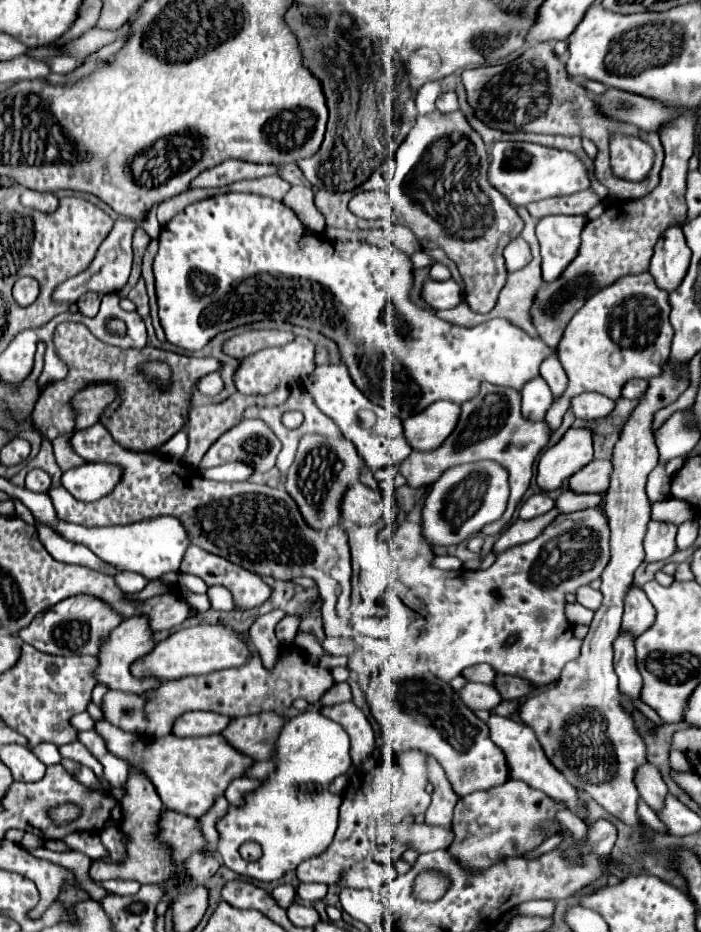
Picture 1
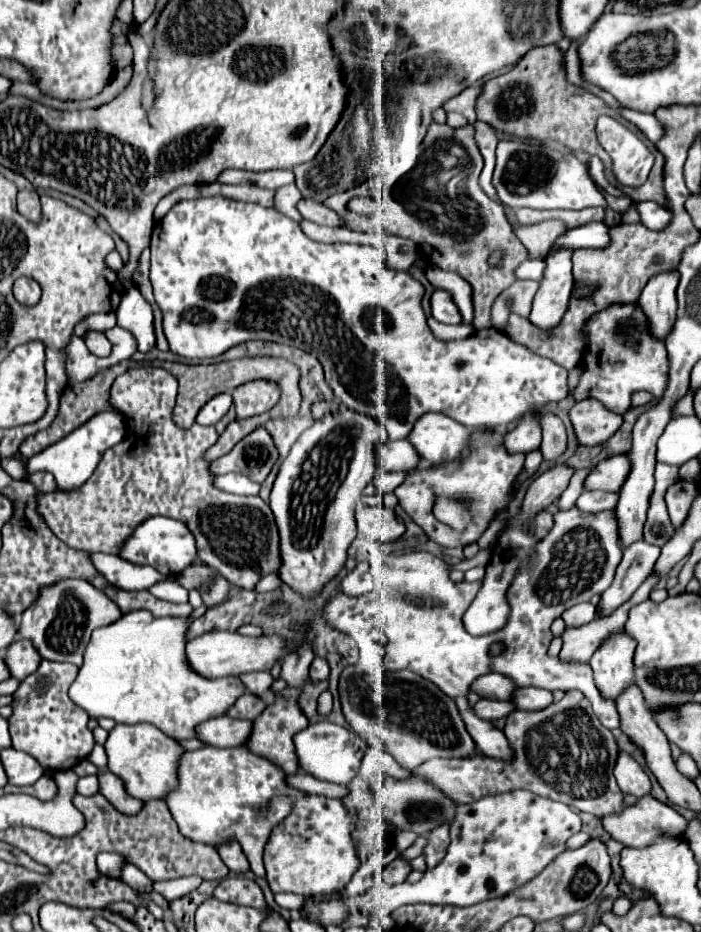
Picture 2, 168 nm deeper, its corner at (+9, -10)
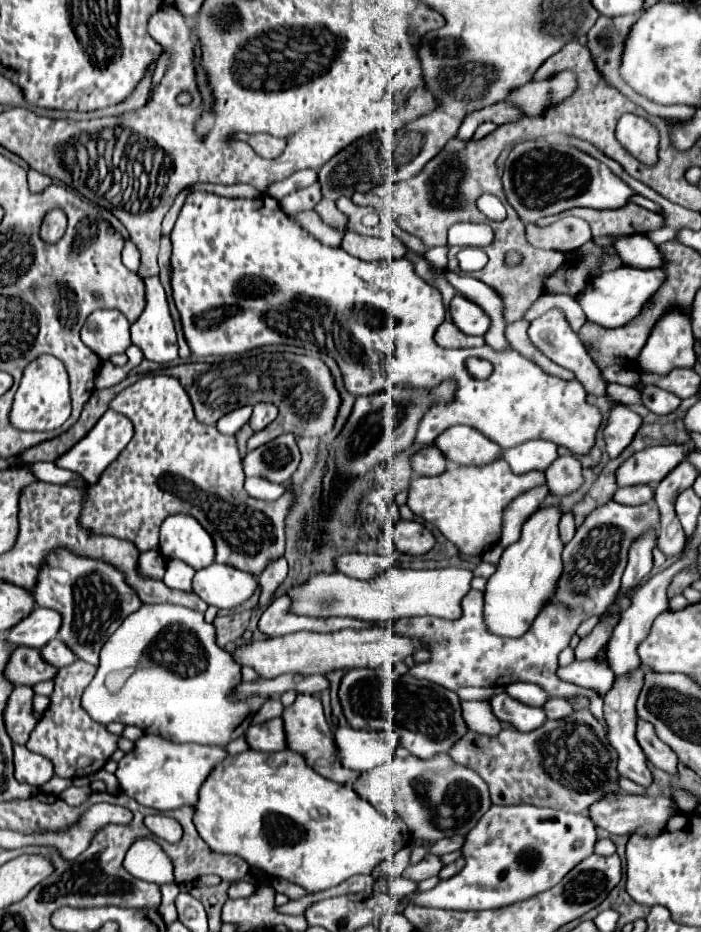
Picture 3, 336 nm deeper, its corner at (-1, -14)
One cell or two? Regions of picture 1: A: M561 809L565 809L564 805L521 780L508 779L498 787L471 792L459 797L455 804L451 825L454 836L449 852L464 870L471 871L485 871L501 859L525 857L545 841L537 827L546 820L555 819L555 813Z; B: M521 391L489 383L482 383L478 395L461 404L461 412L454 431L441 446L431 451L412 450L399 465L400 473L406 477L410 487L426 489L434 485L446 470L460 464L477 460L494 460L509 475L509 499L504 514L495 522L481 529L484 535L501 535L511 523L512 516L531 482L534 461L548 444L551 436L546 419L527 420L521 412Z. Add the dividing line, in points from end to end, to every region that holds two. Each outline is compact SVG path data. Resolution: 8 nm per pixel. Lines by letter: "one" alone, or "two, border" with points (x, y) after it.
A: one
B: one

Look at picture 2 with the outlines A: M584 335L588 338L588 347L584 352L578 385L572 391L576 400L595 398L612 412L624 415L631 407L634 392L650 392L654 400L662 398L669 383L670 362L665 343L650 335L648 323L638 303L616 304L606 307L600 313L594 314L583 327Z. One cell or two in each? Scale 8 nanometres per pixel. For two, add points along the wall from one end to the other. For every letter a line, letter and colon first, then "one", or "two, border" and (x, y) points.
A: one

